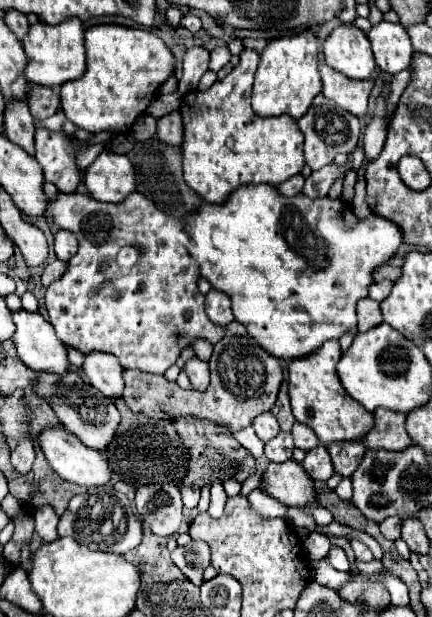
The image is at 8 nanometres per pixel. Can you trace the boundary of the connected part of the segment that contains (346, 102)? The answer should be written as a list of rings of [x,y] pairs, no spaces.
[[[324,62],[320,64],[320,76],[322,76],[322,94],[330,100],[334,100],[340,108],[362,116],[368,108],[370,90],[374,88],[374,80],[352,80],[338,72],[334,72]]]

